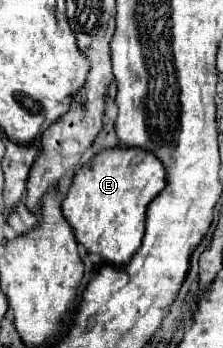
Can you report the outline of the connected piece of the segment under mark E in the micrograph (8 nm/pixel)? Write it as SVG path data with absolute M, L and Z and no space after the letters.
M113 147L99 151L77 175L63 199L63 217L89 253L99 253L113 265L127 263L139 249L145 233L147 205L167 185L165 167L141 147Z

